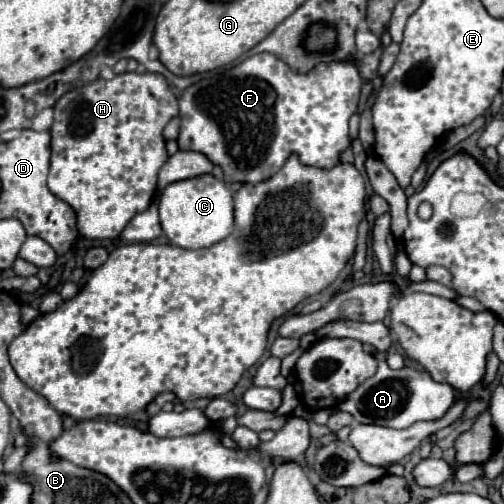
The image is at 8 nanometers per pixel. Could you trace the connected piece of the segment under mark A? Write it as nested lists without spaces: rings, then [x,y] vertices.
[[[379,354],[379,368],[377,372],[367,378],[353,394],[349,394],[341,404],[339,410],[349,412],[355,422],[359,424],[379,424],[389,428],[409,428],[413,422],[421,420],[437,420],[441,418],[455,402],[453,386],[445,382],[435,382],[429,372],[417,368],[401,368],[391,370],[383,354]]]

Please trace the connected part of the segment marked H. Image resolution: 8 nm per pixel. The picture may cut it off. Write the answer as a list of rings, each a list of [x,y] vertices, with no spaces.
[[[127,72],[127,74],[117,74],[113,80],[103,80],[103,78],[97,78],[81,88],[75,88],[67,94],[63,94],[57,104],[53,106],[55,110],[55,122],[51,126],[51,170],[49,170],[49,178],[47,178],[47,184],[49,184],[49,190],[61,198],[63,202],[67,202],[75,212],[77,212],[77,228],[79,232],[89,238],[89,240],[105,240],[105,238],[117,238],[121,234],[121,230],[127,226],[127,222],[139,214],[141,210],[147,210],[151,200],[153,200],[153,194],[157,190],[157,174],[161,170],[161,166],[167,162],[169,154],[165,150],[165,138],[163,138],[163,128],[165,124],[177,116],[177,98],[175,94],[169,90],[167,86],[167,80],[161,76],[161,74],[137,74],[137,72]]]

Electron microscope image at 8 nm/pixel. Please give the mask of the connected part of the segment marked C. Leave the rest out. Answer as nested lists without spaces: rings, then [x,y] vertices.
[[[213,174],[173,182],[173,186],[165,186],[159,198],[159,218],[171,244],[187,250],[209,248],[233,232],[233,194],[227,184]]]

